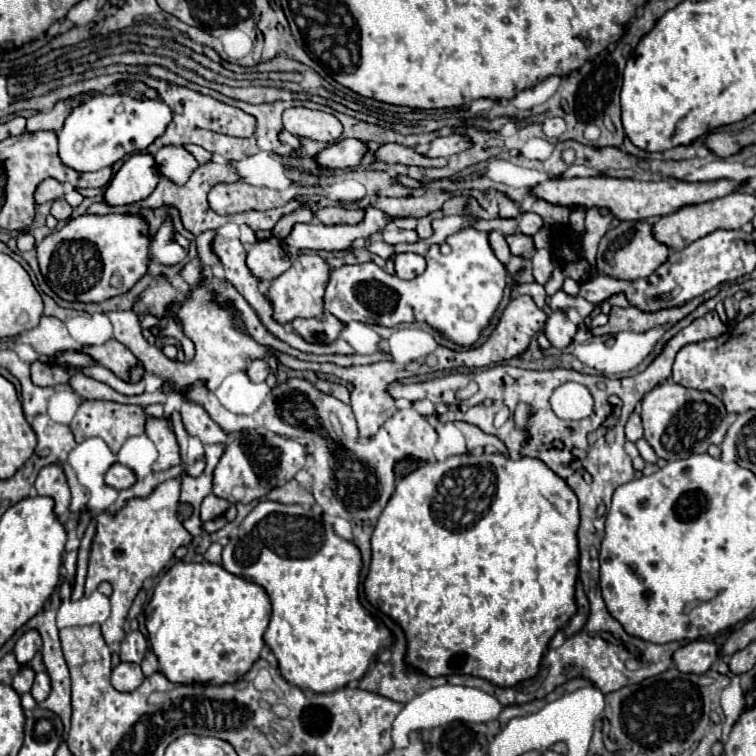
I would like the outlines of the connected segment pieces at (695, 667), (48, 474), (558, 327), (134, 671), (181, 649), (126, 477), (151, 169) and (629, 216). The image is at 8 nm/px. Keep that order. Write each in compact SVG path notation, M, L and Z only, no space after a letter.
M690 641L676 649L672 659L678 671L702 675L718 659L718 649L710 641Z
M58 465L44 467L36 477L36 493L42 497L54 499L54 515L62 517L70 505L70 489L64 477L64 471Z
M554 311L554 313L550 313L550 317L546 321L544 335L556 349L566 349L572 343L576 331L578 331L576 323L572 323L562 311Z
M120 663L114 671L112 671L112 687L116 691L122 693L130 693L134 689L140 687L140 683L144 681L142 669L136 663Z
M178 561L172 569L164 573L160 583L156 585L150 607L154 613L146 621L148 639L152 643L152 651L160 661L160 673L166 675L166 679L172 683L182 685L236 683L250 671L250 667L260 657L260 651L264 647L262 635L270 621L270 597L260 585L228 573L222 565L214 565L208 561L204 563Z
M116 463L116 465L112 465L110 469L108 469L108 473L106 473L106 485L110 485L110 487L114 487L114 489L128 489L128 487L132 487L136 483L136 475L126 467L126 465L120 465L120 463Z
M146 153L132 155L112 177L104 193L104 203L110 207L132 205L146 199L158 185L160 173L154 157Z
M584 177L584 179L556 179L544 181L530 189L530 193L538 199L544 199L552 205L562 207L598 207L608 209L618 221L644 221L660 215L674 213L680 205L704 203L716 197L724 197L736 189L732 181L716 181L716 183L666 183L666 181L634 181L634 179L614 179L614 177Z

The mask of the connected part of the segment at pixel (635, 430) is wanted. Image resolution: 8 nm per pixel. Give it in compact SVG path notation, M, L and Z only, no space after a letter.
M632 413L632 417L626 423L626 439L636 443L642 437L642 423L640 423L640 415Z

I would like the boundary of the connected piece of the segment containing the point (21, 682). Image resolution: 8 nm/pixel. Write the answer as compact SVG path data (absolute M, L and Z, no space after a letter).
M22 667L16 677L12 679L12 687L16 693L24 695L24 693L30 693L30 687L32 687L32 681L34 681L34 671L28 669L28 667Z

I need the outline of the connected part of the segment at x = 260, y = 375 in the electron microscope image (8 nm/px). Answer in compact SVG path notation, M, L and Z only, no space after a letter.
M252 361L246 369L246 375L250 377L252 383L262 383L270 375L270 367L266 361Z

